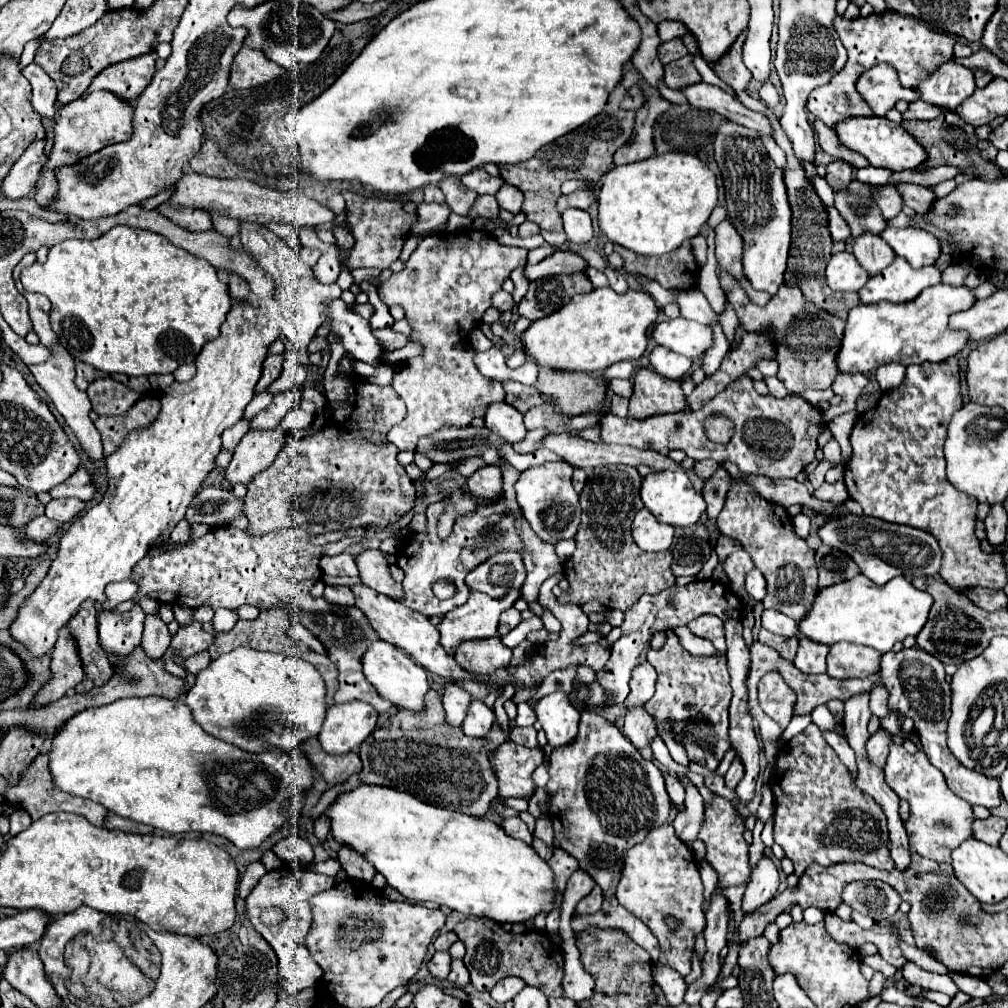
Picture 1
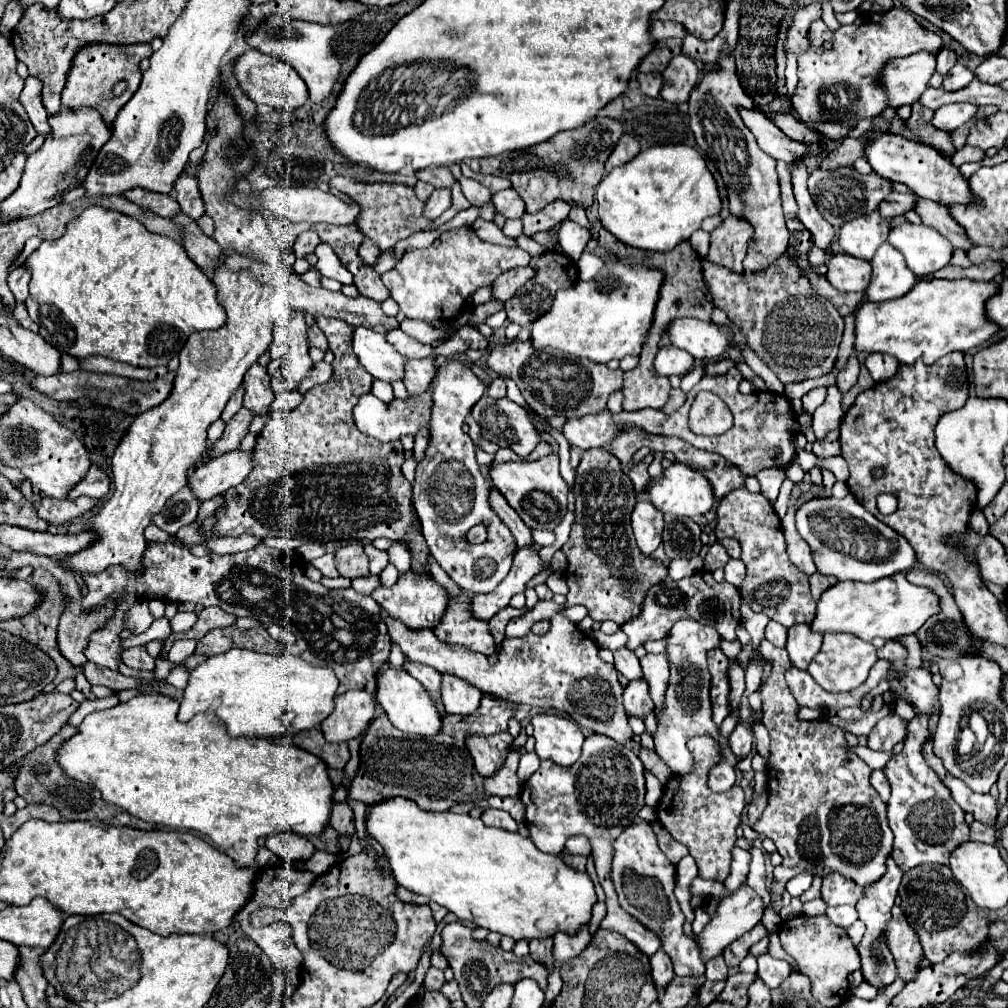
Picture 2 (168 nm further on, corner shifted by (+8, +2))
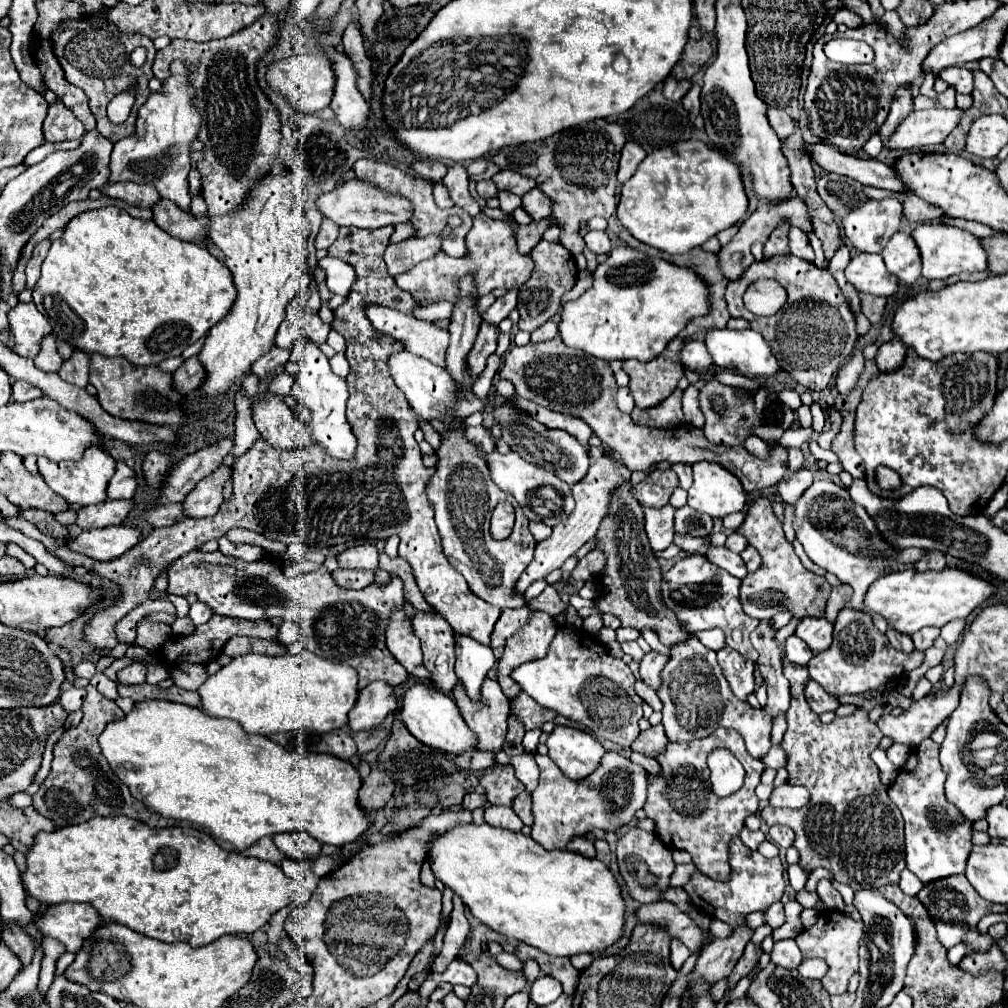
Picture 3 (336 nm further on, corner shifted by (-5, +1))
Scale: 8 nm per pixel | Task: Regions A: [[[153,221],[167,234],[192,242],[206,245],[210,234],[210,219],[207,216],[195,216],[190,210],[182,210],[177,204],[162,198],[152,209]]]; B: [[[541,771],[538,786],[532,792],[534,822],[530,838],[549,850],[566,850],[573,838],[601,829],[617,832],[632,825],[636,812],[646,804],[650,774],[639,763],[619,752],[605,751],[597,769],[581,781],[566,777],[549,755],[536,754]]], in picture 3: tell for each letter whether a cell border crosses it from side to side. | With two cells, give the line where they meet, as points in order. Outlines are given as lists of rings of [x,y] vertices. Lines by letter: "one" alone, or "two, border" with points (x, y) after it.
A: one
B: one

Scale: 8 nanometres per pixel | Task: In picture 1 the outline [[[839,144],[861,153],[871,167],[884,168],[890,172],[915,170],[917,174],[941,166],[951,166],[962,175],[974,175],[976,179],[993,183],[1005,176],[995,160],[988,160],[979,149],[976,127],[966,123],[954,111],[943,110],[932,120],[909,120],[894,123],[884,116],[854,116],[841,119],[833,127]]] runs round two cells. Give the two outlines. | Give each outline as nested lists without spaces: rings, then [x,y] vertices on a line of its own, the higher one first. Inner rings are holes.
[[[943,110],[942,114],[932,120],[909,120],[901,124],[922,146],[926,154],[923,163],[915,169],[917,174],[924,174],[928,170],[946,165],[955,167],[962,175],[974,175],[976,179],[988,183],[1005,176],[995,160],[988,160],[981,155],[976,127],[966,123],[956,112]]]
[[[854,116],[841,119],[833,127],[839,144],[847,149],[861,153],[868,159],[871,167],[884,168],[890,172],[915,170],[925,160],[925,152],[916,139],[909,135],[902,124],[888,121],[884,116]]]

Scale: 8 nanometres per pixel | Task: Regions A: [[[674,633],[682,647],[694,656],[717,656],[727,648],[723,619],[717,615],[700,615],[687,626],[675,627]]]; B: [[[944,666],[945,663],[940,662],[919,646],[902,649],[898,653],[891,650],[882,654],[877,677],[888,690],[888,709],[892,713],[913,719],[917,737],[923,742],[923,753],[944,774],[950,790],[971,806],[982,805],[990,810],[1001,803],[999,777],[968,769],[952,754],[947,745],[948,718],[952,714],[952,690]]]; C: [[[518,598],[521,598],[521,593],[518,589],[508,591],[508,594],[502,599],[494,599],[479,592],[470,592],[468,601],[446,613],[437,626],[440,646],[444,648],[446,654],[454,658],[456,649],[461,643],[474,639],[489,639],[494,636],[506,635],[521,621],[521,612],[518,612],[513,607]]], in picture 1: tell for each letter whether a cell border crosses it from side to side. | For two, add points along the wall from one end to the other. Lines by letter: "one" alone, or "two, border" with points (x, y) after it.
A: two, border (686, 626), (695, 634), (709, 640), (719, 652)
B: one
C: two, border (512, 606), (499, 615), (496, 627), (497, 635)

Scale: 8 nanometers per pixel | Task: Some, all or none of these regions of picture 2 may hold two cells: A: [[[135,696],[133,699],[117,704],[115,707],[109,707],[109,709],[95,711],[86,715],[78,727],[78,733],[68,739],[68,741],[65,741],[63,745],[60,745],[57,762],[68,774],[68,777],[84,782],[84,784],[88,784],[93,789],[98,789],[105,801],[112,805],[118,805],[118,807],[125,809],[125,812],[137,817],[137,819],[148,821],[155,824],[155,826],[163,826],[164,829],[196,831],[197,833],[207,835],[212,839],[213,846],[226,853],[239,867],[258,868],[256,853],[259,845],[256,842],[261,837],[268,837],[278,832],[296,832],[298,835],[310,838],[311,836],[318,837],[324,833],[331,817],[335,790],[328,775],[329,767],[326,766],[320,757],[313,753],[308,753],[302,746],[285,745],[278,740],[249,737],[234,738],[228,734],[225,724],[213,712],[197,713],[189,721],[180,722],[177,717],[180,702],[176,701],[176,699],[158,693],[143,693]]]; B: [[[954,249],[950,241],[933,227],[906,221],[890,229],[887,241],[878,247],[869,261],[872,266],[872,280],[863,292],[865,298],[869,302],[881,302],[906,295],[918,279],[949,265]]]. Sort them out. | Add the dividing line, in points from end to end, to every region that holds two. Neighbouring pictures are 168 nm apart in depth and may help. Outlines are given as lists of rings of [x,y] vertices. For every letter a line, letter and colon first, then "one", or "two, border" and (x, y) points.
A: one
B: two, border (887, 239), (904, 257), (905, 264), (918, 278)

